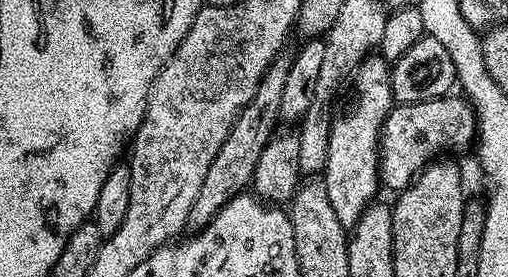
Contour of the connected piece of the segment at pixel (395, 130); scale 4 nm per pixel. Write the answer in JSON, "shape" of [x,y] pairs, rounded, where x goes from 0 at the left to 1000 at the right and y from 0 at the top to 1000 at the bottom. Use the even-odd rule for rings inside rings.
{"shape":[[[886,336],[874,357],[831,372],[783,372],[750,466],[748,671],[768,675],[774,697],[791,693],[870,552],[907,545],[937,498],[939,408],[906,339]]]}

